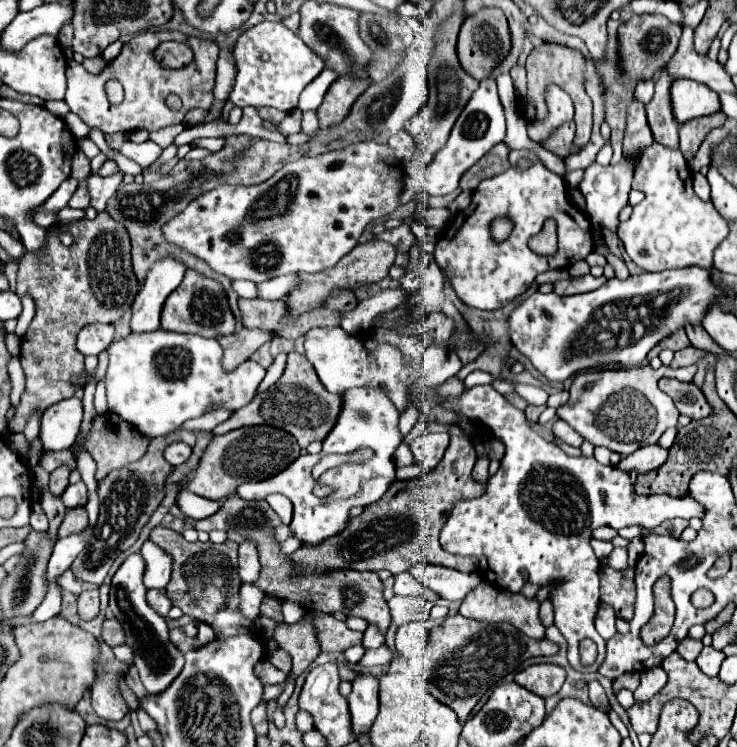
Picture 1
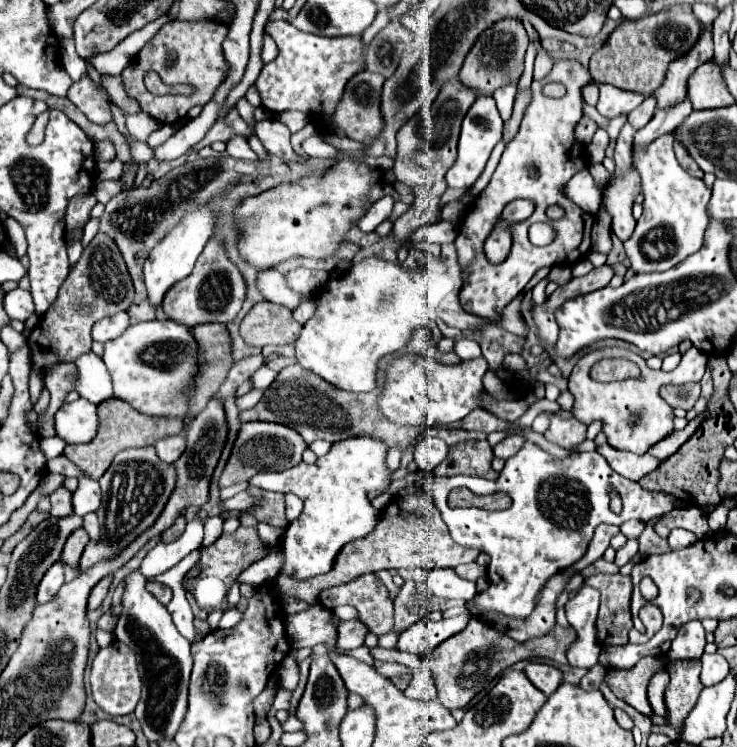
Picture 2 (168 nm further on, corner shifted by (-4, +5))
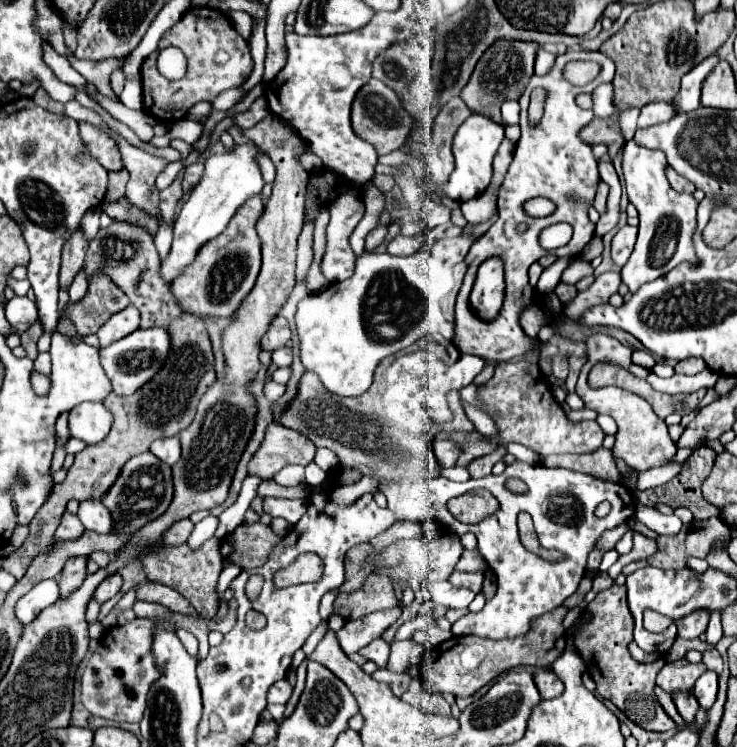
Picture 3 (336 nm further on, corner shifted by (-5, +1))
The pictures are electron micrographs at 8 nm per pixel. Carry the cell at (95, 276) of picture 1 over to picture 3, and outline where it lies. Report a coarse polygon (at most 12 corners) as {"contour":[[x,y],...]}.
{"contour":[[97,277],[65,315],[79,337],[97,329],[129,305],[109,277]]}

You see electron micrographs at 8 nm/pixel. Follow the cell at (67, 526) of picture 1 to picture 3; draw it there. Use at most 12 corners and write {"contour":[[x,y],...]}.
{"contour":[[73,557],[65,563],[59,591],[69,597],[85,579],[85,559]]}

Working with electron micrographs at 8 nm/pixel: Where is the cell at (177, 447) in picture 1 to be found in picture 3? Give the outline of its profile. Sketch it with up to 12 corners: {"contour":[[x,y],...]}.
{"contour":[[177,437],[157,439],[151,453],[167,465],[181,457]]}

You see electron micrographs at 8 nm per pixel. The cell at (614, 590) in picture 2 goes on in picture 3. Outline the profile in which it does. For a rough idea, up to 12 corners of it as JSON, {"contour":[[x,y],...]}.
{"contour":[[625,587],[575,623],[575,649],[609,699],[647,731],[677,729],[655,695],[665,661],[637,663]]}

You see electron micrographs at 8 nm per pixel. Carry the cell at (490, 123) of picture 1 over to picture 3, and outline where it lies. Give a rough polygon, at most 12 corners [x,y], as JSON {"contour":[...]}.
{"contour":[[471,115],[453,137],[439,193],[469,201],[491,181],[503,127]]}

